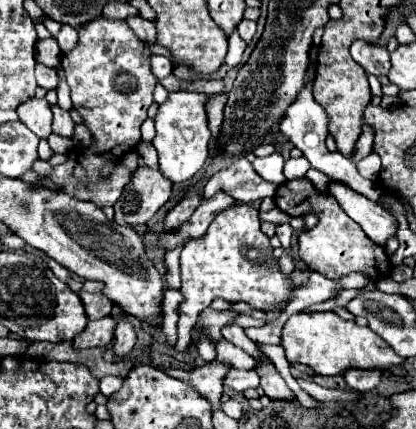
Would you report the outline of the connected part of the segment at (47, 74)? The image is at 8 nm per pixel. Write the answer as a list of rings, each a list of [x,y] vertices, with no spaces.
[[[37,64],[35,66],[35,78],[37,78],[37,84],[43,86],[43,88],[47,88],[47,90],[57,90],[57,86],[59,86],[57,70],[47,68],[43,64]]]

